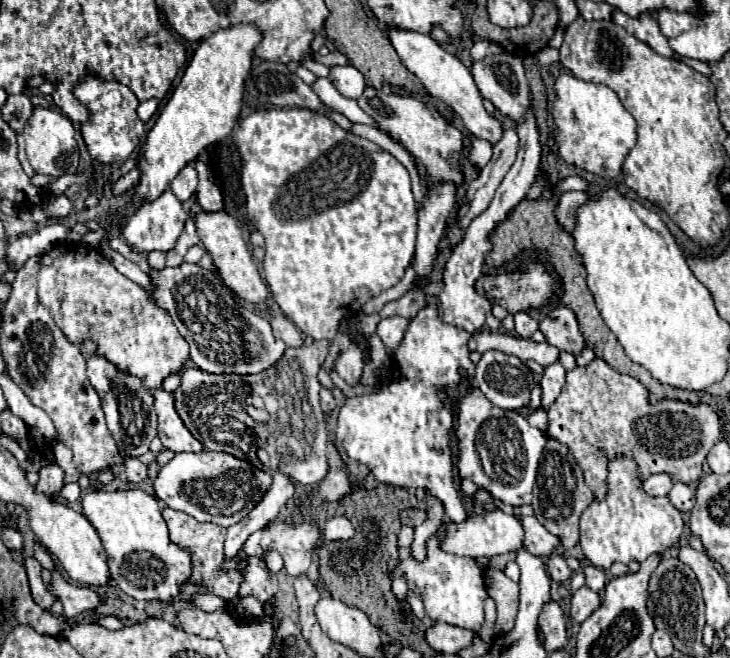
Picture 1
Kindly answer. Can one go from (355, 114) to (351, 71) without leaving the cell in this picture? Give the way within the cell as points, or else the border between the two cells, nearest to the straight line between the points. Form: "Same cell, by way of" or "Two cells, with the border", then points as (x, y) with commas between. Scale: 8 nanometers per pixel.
Two cells, with the border (329, 77), (333, 86), (345, 98), (357, 101)

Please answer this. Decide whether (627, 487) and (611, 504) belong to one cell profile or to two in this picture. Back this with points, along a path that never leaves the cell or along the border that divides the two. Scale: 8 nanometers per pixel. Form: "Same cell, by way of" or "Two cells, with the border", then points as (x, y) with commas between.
Same cell, by way of (618, 492)

